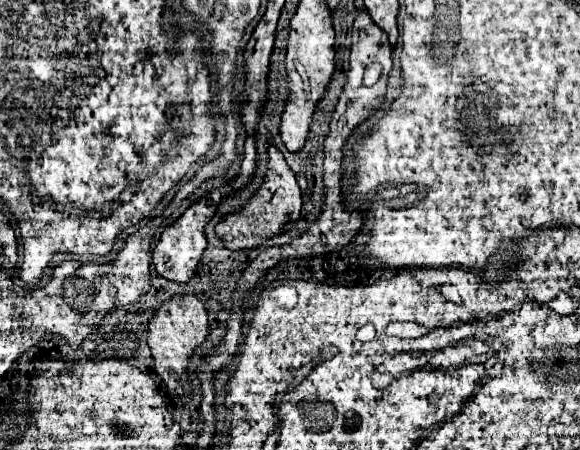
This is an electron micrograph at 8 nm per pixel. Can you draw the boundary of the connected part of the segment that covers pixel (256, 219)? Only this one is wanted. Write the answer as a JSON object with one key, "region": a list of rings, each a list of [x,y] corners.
{"region":[[[270,146],[268,154],[270,154],[268,174],[264,178],[264,184],[262,184],[260,192],[246,204],[246,208],[242,212],[226,216],[216,226],[216,234],[224,242],[224,246],[228,250],[238,252],[238,250],[258,248],[258,246],[262,246],[264,240],[280,234],[288,222],[296,222],[300,218],[300,212],[302,212],[302,194],[300,194],[296,176],[288,168],[288,164],[286,164],[282,152],[278,152],[278,148]]]}

